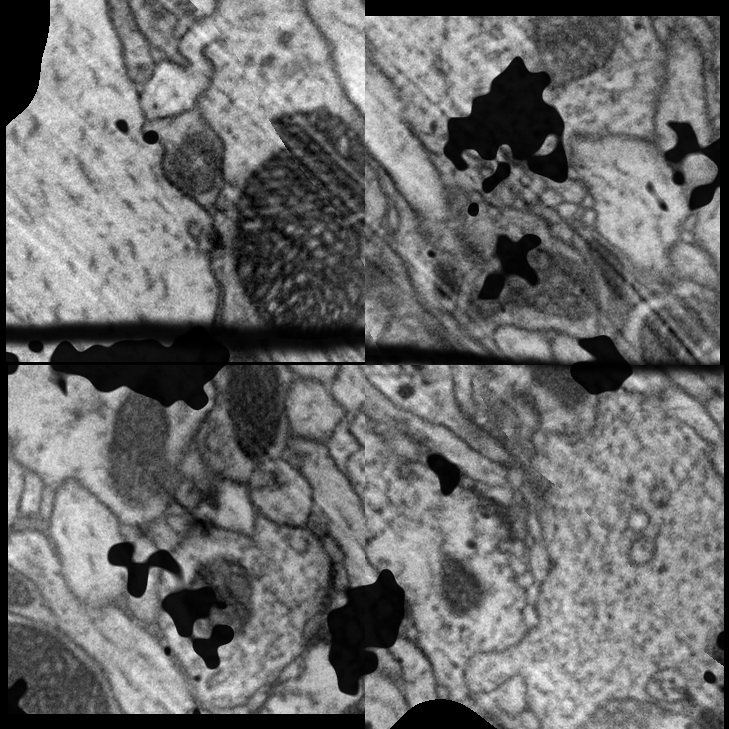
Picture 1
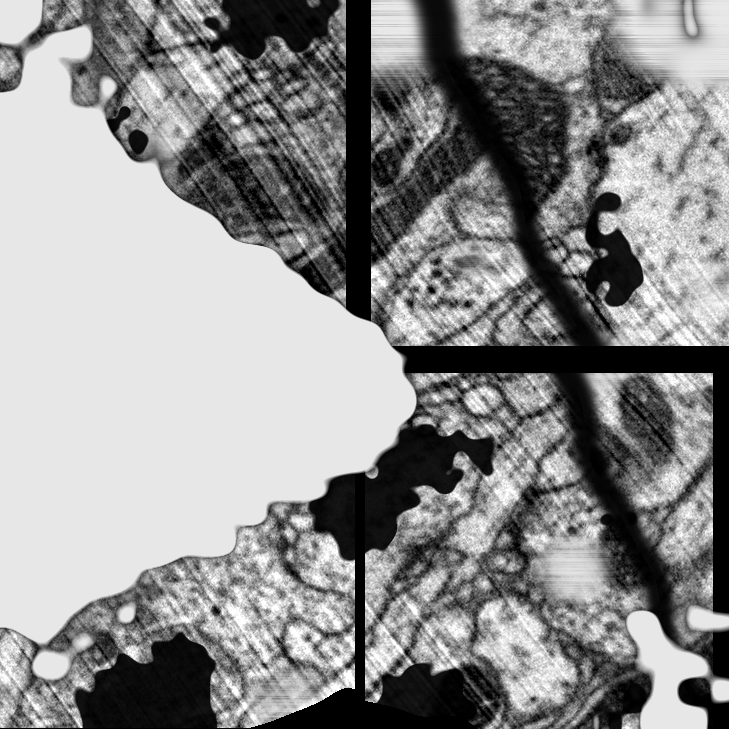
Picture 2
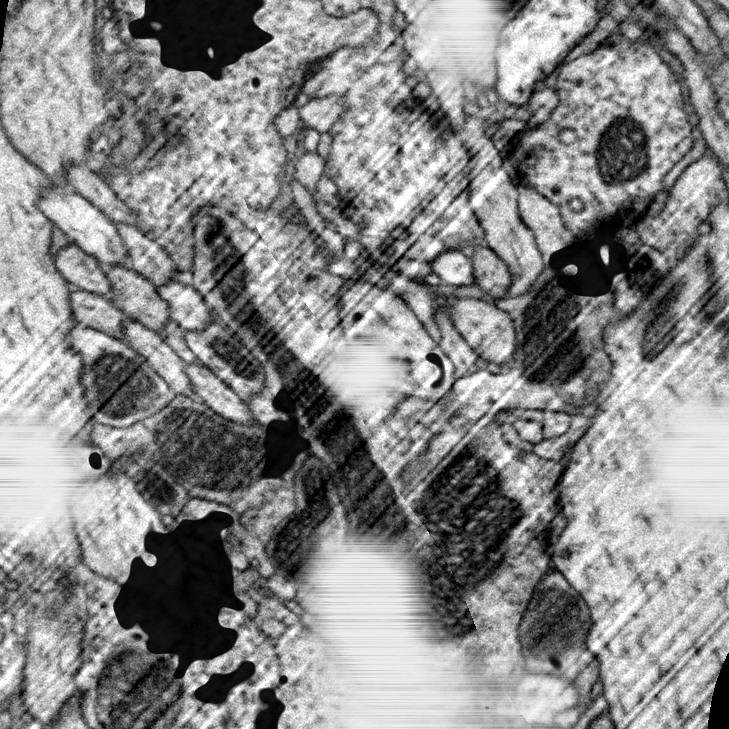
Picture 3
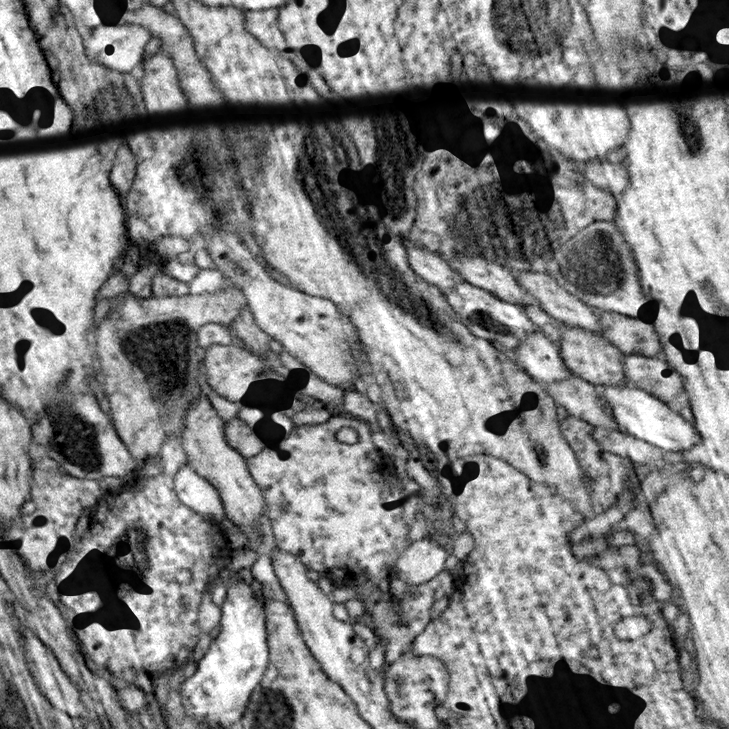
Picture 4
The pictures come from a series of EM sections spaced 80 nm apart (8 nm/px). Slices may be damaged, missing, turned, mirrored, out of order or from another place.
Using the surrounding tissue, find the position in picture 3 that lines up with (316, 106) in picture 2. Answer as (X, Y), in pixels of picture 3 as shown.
(248, 542)

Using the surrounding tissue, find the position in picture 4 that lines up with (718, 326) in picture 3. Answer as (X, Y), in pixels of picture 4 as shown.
(3, 413)

